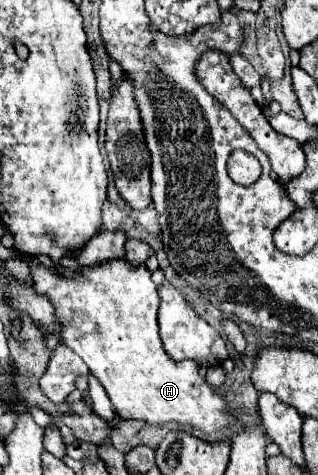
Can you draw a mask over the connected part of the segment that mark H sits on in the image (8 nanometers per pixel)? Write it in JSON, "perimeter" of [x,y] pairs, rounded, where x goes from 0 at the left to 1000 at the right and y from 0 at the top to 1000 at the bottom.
{"perimeter":[[[72,537],[63,545],[97,566],[104,608],[123,621],[154,625],[167,638],[173,672],[192,680],[192,718],[230,735],[274,764],[280,781],[318,802],[374,878],[456,882],[481,895],[563,886],[601,895],[607,903],[632,903],[638,912],[670,912],[733,891],[733,874],[708,865],[708,840],[689,836],[626,789],[626,768],[601,760],[550,764],[513,739],[494,684],[494,600],[475,592],[475,575],[456,554],[412,558],[399,545],[349,545],[286,562],[248,562],[230,583],[204,583],[179,562],[142,562],[101,539]]]}

